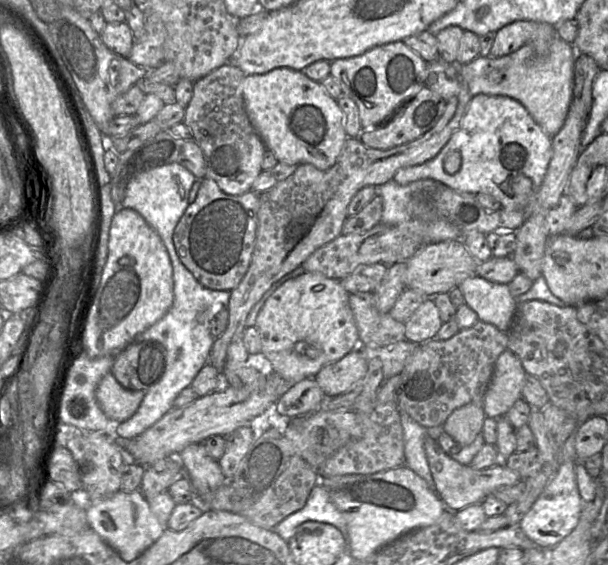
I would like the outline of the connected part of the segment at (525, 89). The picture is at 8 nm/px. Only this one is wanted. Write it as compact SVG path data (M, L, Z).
M557 36L545 54L538 54L529 44L525 44L508 55L502 57L479 56L469 63L458 64L458 68L462 83L467 85L472 96L486 94L513 98L527 109L548 135L554 136L562 128L573 99L576 56L577 51L574 45Z

